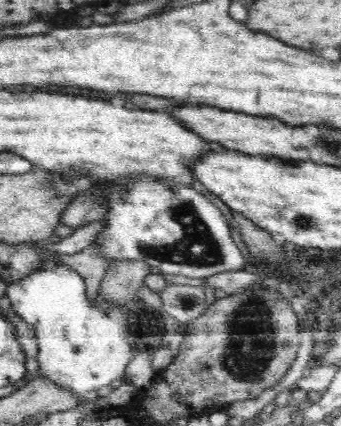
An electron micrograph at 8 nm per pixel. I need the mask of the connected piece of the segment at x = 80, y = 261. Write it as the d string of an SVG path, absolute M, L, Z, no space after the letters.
M93 246L75 254L57 253L61 263L76 270L85 281L85 290L91 303L100 296L100 286L110 263Z

